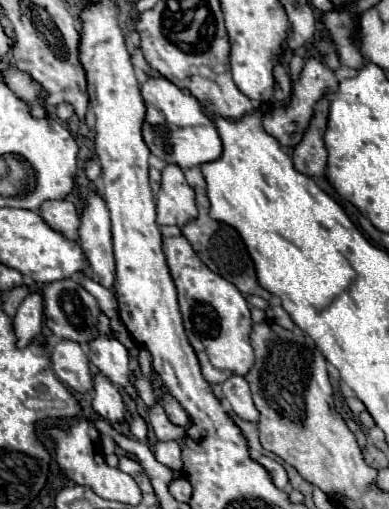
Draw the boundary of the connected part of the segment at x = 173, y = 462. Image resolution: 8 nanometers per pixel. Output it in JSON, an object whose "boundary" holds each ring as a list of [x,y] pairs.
{"boundary":[[[173,440],[173,442],[155,442],[153,454],[155,454],[155,460],[165,464],[167,468],[181,470],[181,448],[179,448],[177,440]]]}

